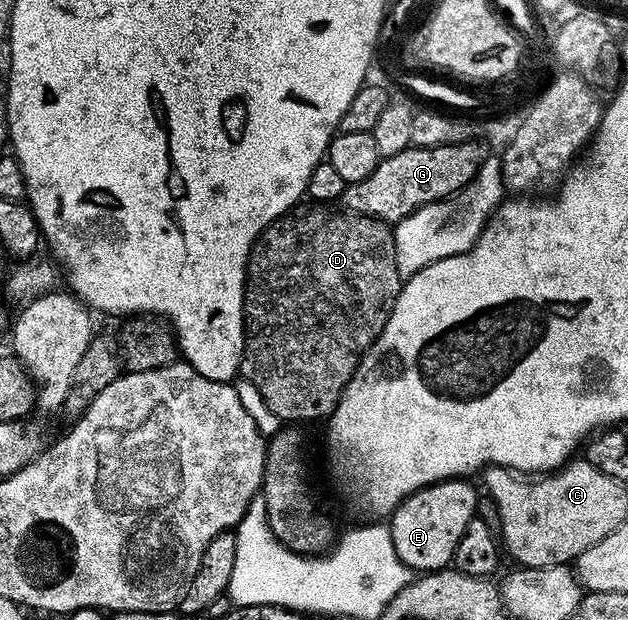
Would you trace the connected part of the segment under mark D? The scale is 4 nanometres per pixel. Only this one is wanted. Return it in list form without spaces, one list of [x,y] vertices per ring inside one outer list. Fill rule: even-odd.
[[[311,206],[308,212],[300,216],[288,214],[273,221],[263,233],[255,239],[251,248],[251,256],[247,260],[247,280],[243,283],[243,356],[239,359],[238,375],[244,376],[255,387],[263,404],[276,416],[279,422],[299,422],[295,420],[323,420],[330,417],[337,406],[347,383],[353,378],[361,358],[371,348],[371,344],[385,330],[385,322],[389,322],[389,314],[399,297],[401,277],[397,270],[397,254],[395,253],[395,234],[392,225],[385,220],[372,216],[362,216],[360,212],[338,210],[331,206]]]

